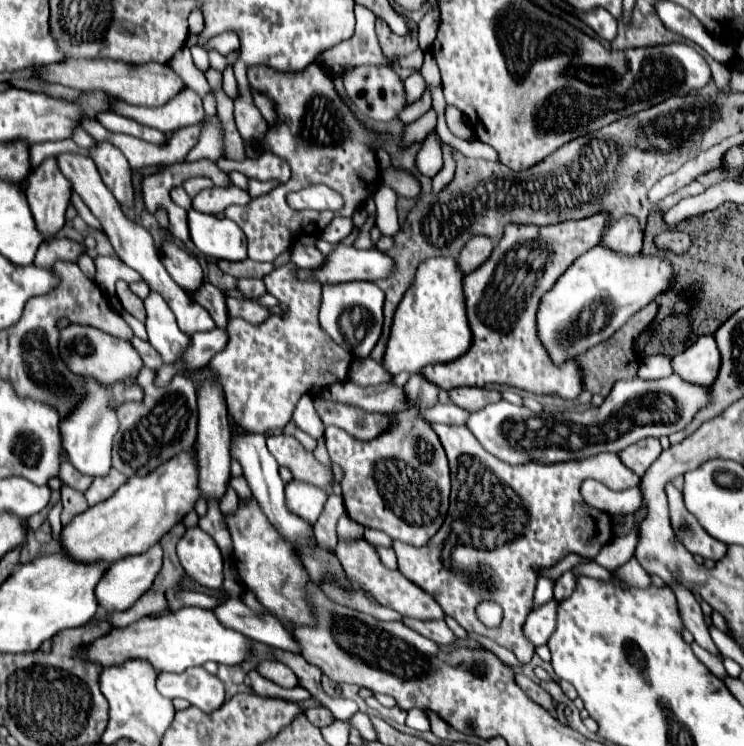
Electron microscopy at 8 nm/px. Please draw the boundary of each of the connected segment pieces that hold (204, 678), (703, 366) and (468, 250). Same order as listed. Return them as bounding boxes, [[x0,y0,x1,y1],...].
[[158,667,224,713],[672,335,720,385],[458,235,494,273]]

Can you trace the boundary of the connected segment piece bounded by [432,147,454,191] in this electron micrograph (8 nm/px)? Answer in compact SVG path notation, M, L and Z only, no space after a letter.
M448 147L442 149L442 157L444 157L444 165L442 169L436 173L436 177L432 179L432 185L434 185L434 191L440 191L444 185L448 185L448 181L452 181L454 177L454 155Z

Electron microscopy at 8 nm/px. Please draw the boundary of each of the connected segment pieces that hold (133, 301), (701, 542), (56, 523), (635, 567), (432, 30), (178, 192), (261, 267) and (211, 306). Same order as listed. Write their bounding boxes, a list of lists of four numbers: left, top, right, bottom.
[[116,281,146,321],[664,483,726,561],[47,501,62,544],[612,557,652,587],[418,5,440,51],[170,187,192,211],[216,259,274,279],[192,283,228,329]]

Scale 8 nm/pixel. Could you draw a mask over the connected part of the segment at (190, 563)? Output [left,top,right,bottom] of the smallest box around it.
[178,527,222,589]

